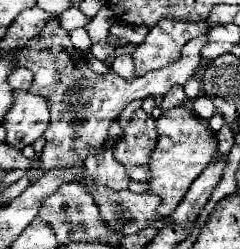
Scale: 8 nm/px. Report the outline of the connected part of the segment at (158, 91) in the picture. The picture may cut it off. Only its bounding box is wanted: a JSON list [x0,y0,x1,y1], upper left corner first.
[16,19,206,173]

